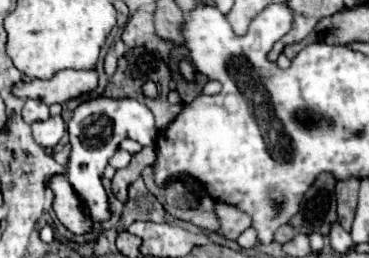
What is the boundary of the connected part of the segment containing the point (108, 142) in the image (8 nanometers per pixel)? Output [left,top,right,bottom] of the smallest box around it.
[68,97,158,225]

